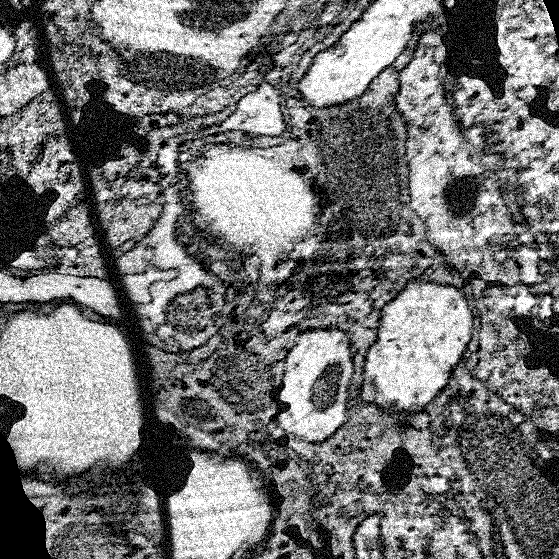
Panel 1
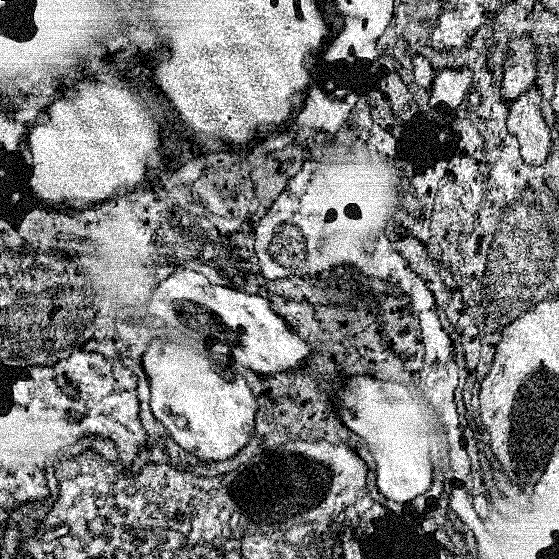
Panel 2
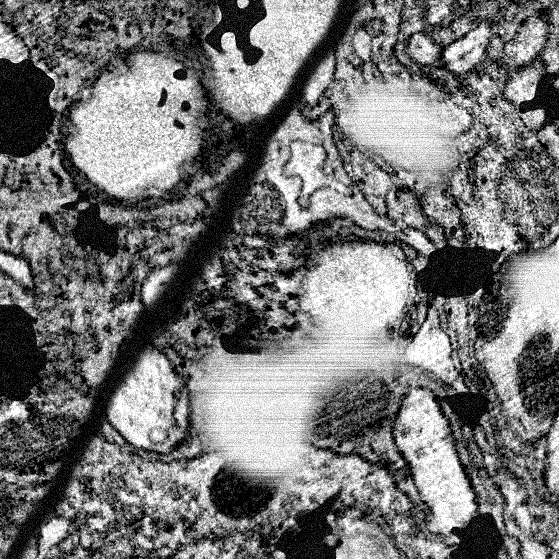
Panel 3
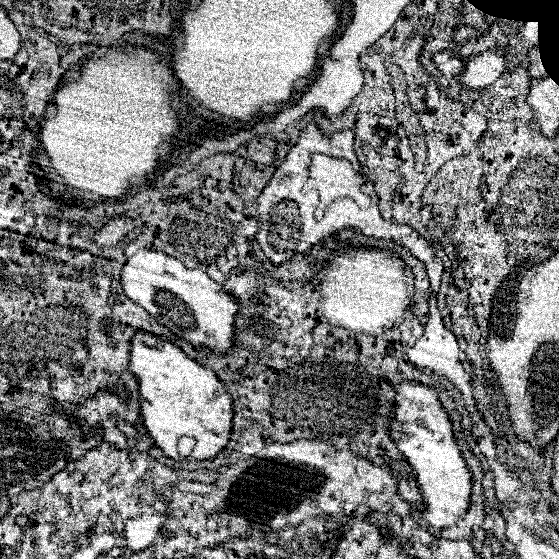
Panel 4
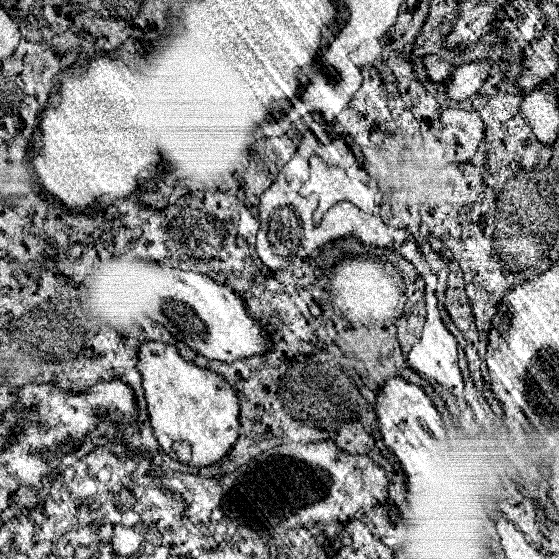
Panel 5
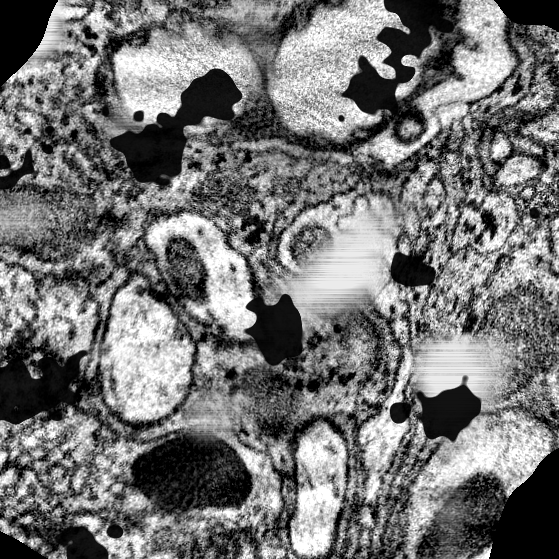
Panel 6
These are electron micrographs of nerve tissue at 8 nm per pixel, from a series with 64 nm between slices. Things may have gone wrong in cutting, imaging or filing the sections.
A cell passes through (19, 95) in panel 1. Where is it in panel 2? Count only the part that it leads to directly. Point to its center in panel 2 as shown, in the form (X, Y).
(525, 120)

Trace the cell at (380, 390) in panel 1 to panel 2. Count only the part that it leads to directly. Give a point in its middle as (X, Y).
(221, 413)

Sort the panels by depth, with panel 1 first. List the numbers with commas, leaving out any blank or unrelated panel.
1, 3, 4, 5, 6, 2

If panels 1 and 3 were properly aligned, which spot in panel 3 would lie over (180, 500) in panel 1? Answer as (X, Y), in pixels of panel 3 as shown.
(152, 118)

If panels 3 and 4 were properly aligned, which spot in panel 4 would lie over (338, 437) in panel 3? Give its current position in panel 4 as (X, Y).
(351, 440)

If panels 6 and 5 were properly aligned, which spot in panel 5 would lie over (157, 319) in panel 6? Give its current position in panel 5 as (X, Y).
(193, 380)

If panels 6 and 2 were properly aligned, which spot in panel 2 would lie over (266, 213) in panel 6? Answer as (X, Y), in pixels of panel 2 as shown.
(231, 236)

